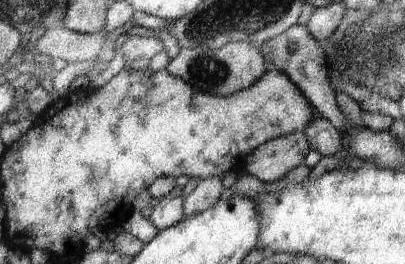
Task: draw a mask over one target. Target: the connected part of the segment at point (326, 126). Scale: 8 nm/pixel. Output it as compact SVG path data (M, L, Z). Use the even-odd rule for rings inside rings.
M314 108L311 111L313 111L311 123L303 129L303 135L305 135L309 149L314 149L321 156L336 156L337 151L341 149L340 132L327 119L323 119Z

